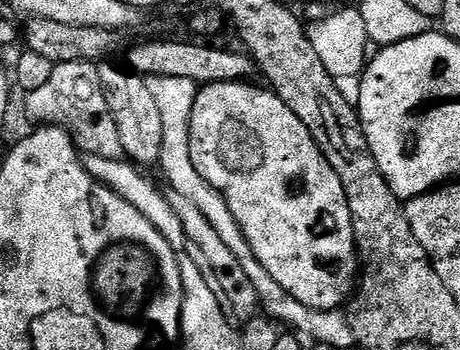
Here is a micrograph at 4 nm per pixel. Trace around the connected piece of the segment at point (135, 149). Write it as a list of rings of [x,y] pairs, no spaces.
[[[112,61],[101,62],[99,71],[102,91],[105,93],[110,114],[118,125],[125,156],[141,168],[155,168],[162,153],[162,112],[158,110],[154,96],[150,94],[147,78],[136,74],[127,66],[115,67]]]

